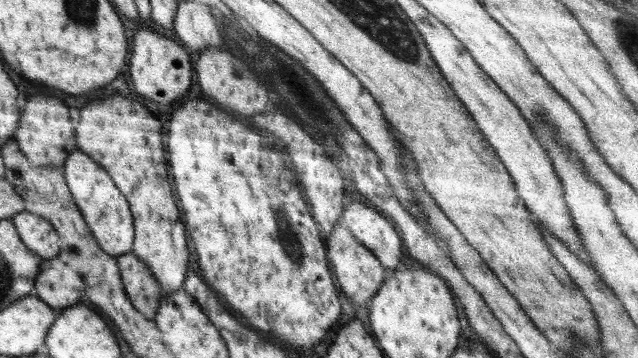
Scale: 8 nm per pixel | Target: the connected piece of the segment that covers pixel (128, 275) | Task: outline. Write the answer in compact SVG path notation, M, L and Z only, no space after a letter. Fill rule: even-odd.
M133 253L115 257L127 299L147 317L153 320L163 293L159 281L151 269Z

